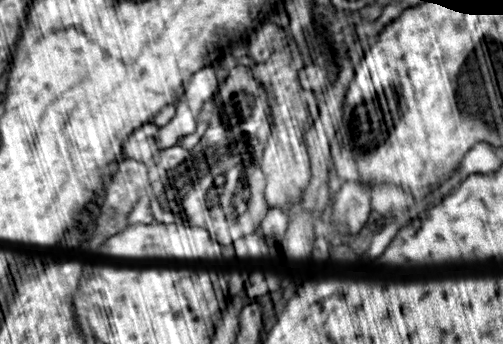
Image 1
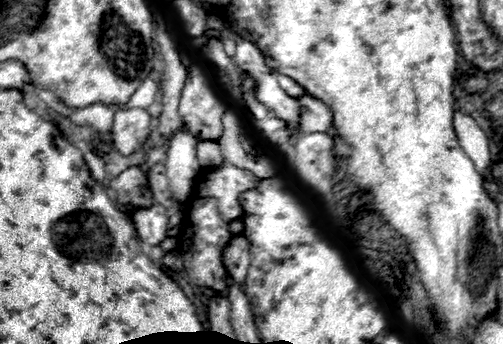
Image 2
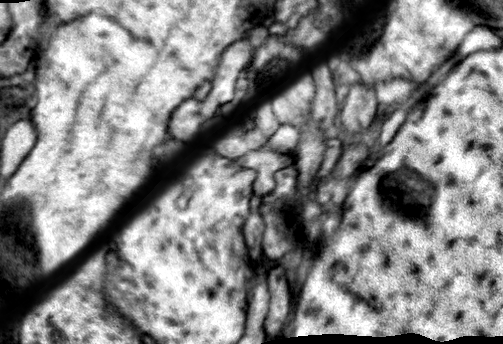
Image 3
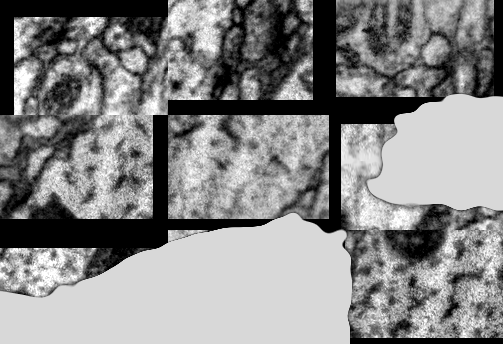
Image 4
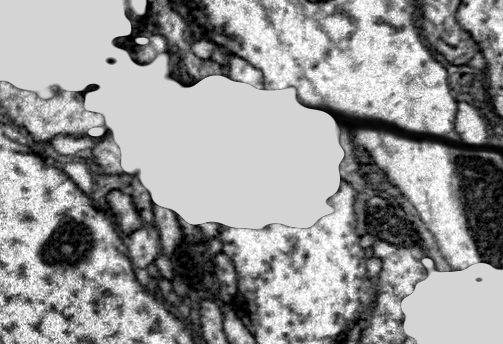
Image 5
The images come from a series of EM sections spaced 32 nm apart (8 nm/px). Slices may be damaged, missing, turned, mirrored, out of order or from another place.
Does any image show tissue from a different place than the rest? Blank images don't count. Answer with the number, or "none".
none

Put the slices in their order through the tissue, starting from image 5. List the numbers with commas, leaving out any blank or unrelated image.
5, 4, 3, 1, 2

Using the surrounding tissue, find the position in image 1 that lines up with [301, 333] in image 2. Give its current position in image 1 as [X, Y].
[168, 342]

